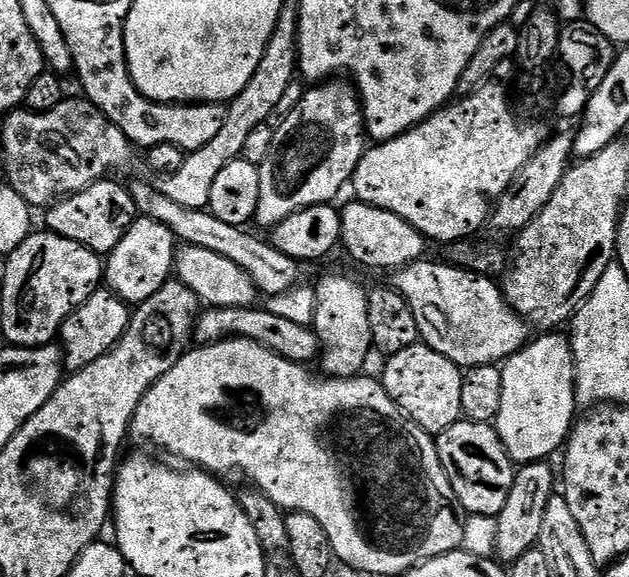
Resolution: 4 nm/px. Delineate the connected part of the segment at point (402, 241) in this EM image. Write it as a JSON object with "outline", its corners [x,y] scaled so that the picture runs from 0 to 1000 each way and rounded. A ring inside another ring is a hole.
{"outline":[[[561,345],[558,352],[539,362],[541,423],[553,435],[556,449],[568,451],[579,464],[606,464],[615,475],[623,475],[676,442],[674,407],[658,399],[652,385],[633,378],[633,371],[620,364],[577,354],[569,345]]]}

